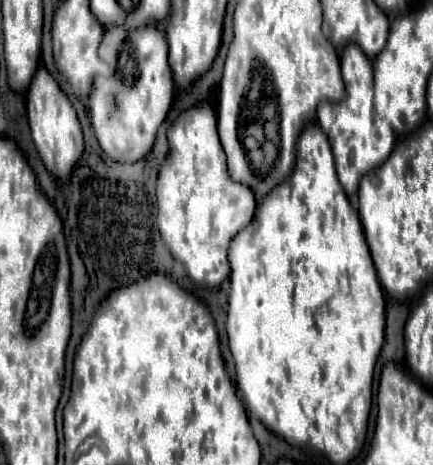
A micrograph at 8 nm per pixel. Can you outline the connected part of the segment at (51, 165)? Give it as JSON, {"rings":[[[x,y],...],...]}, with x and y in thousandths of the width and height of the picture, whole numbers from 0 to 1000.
{"rings":[[[92,138],[92,151],[83,151],[74,168],[74,194],[65,194],[60,215],[65,215],[65,258],[83,323],[111,370],[120,378],[134,378],[139,387],[152,387],[194,323],[189,275],[157,206],[143,198],[143,189],[125,172],[125,163],[106,151],[102,138]]]}

